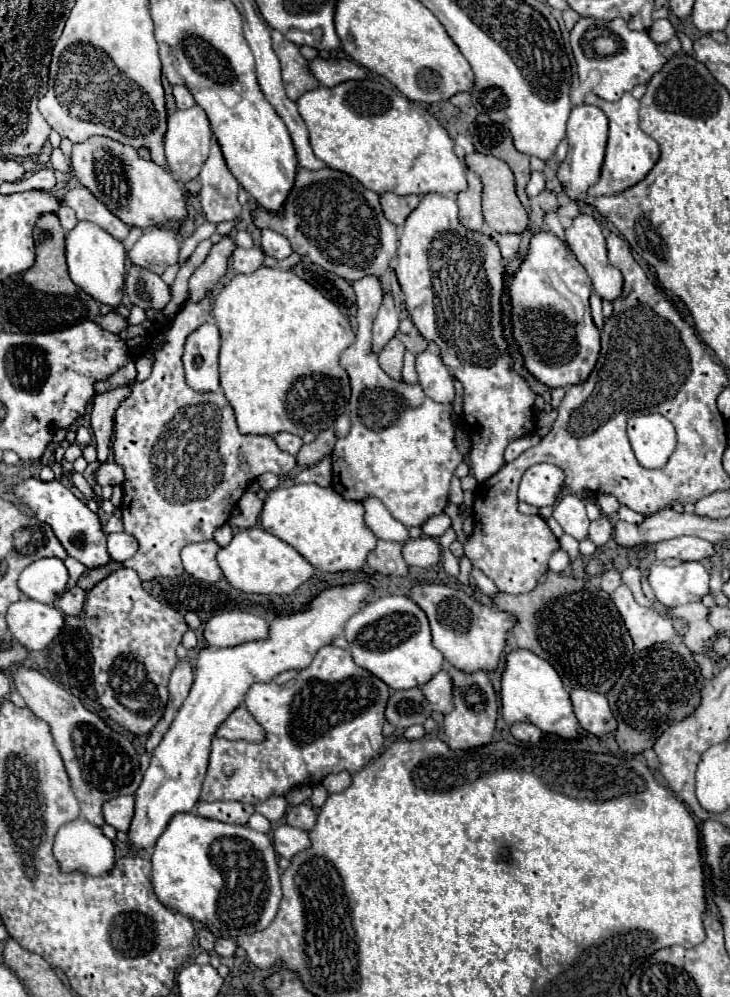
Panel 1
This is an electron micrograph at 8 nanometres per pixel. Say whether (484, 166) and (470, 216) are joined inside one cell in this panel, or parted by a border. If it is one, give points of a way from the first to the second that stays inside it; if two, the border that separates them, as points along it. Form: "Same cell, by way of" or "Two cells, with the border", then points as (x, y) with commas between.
Two cells, with the border (466, 167), (469, 167), (471, 170), (474, 170), (483, 181), (484, 188), (482, 193), (482, 211), (485, 226)

